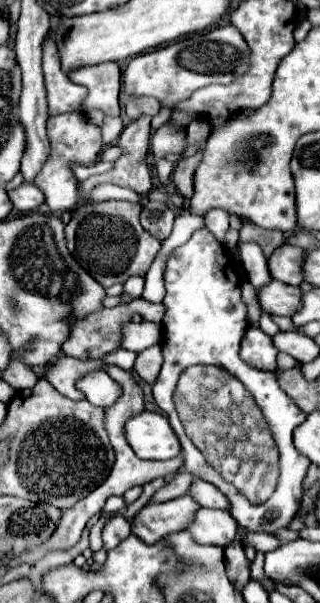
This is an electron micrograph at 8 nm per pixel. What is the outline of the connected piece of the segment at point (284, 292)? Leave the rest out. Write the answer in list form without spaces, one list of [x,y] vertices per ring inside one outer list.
[[[271,279],[257,289],[259,305],[269,315],[293,315],[301,307],[301,289]]]

